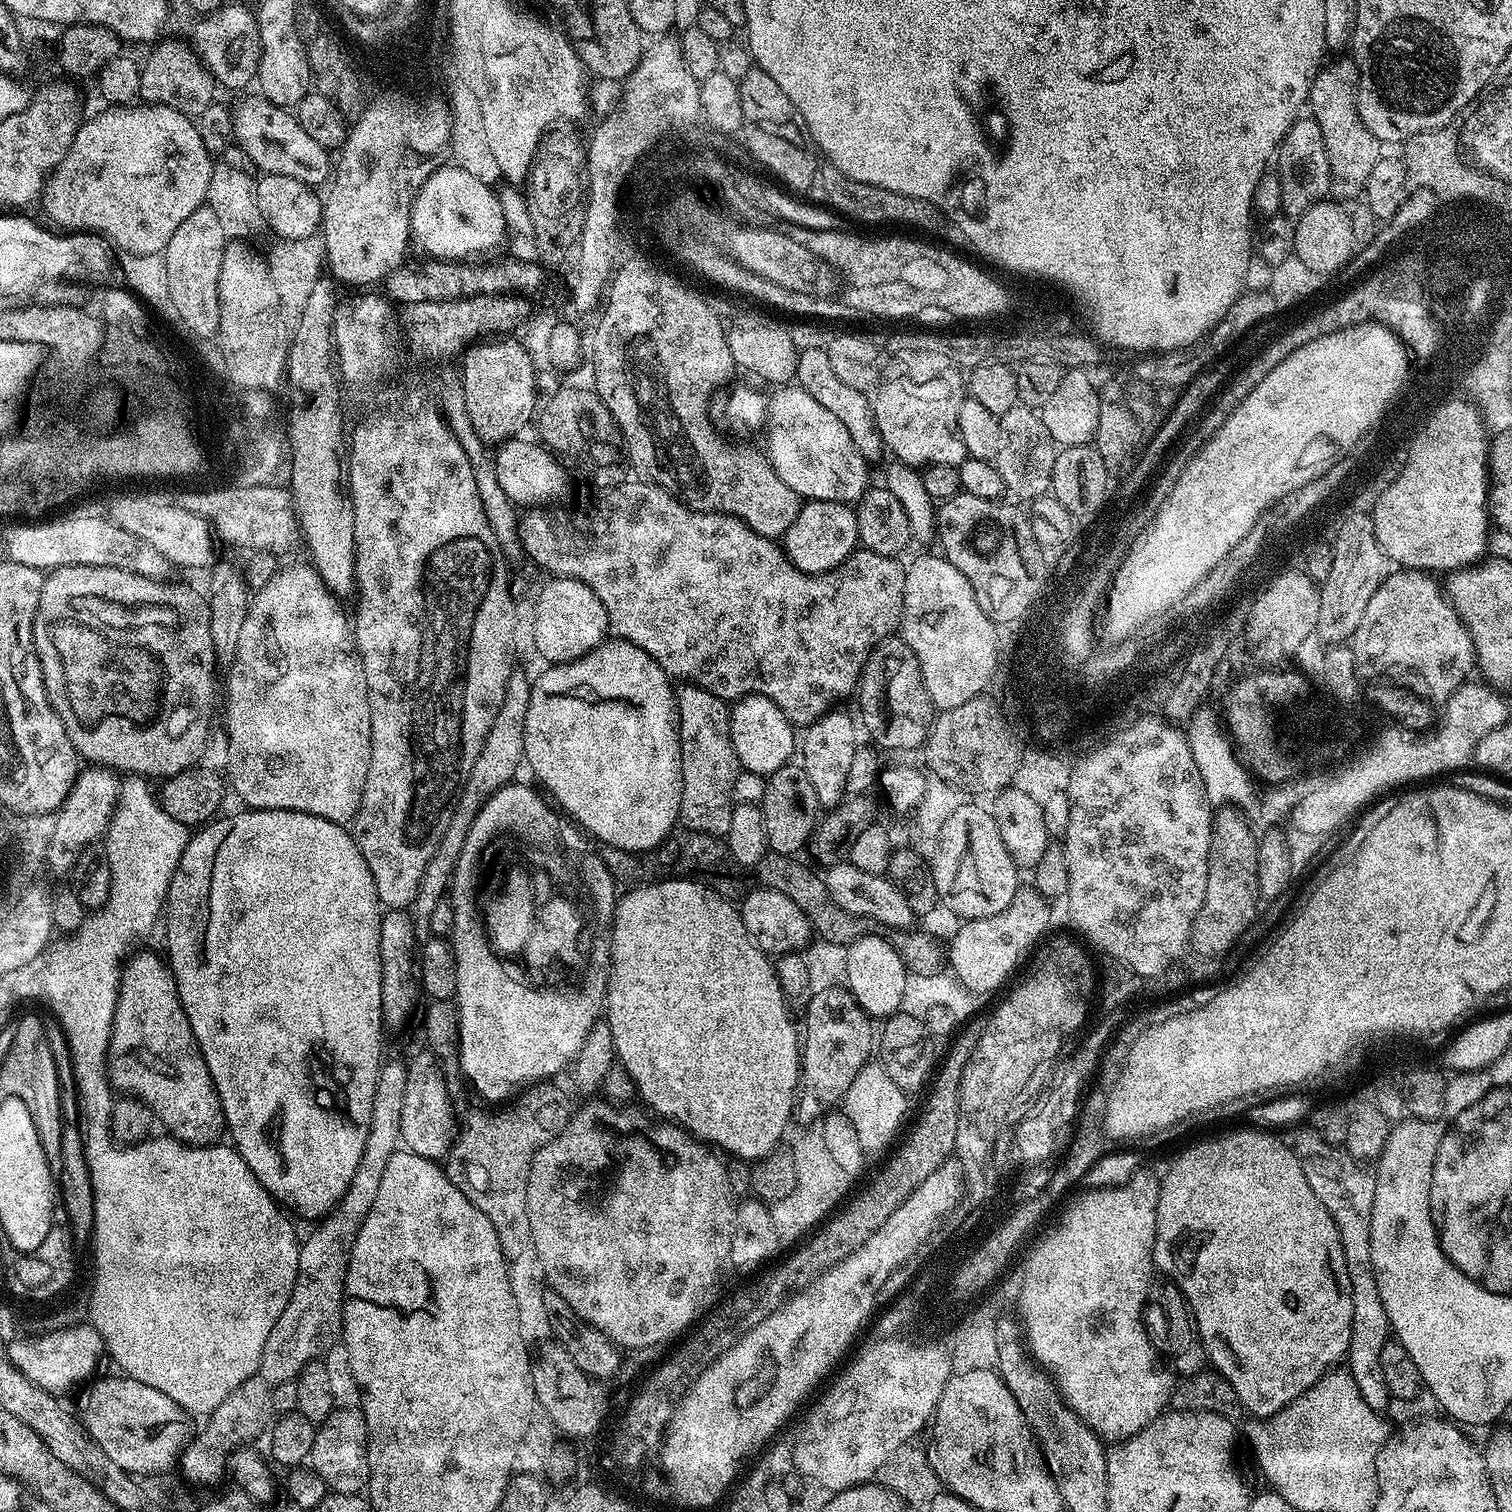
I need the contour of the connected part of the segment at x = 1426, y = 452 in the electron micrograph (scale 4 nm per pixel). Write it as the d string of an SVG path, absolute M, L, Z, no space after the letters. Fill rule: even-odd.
M1463 404L1442 408L1424 436L1416 440L1408 472L1380 501L1378 542L1389 561L1401 569L1451 574L1485 555L1488 524L1490 528L1490 458L1484 455L1480 419Z

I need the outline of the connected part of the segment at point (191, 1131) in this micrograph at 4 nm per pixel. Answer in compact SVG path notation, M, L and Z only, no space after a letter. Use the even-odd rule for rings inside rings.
M156 954L137 960L135 967L129 971L129 977L121 983L120 999L116 1001L116 1022L111 1028L113 1052L110 1056L110 1076L117 1089L125 1088L125 1093L147 1101L159 1123L161 1120L175 1139L201 1146L215 1144L226 1128L220 1095L210 1078L206 1058L202 1058L202 1050L190 1030L190 1022L182 1010L172 969L161 957L160 960Z

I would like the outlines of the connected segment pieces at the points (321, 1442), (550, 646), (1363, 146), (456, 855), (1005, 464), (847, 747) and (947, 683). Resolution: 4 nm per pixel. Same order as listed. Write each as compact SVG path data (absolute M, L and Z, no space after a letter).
M337 1408L316 1429L307 1463L332 1492L360 1494L368 1487L368 1427L360 1408Z
M552 578L549 584L535 597L537 614L534 621L535 651L549 665L568 664L582 658L604 643L609 635L608 615L600 599L577 580Z
M1345 56L1330 64L1325 63L1316 73L1311 84L1309 107L1312 108L1312 118L1319 124L1322 130L1323 140L1326 142L1327 154L1330 158L1331 184L1333 197L1338 200L1347 200L1367 189L1371 171L1382 155L1382 142L1367 129L1357 112L1357 68L1351 57Z
M520 670L513 671L512 677L506 682L506 694L502 698L502 706L498 710L498 718L494 718L494 726L490 726L490 734L486 734L486 742L474 758L474 767L466 778L464 787L460 789L460 801L456 804L454 814L450 818L450 826L446 826L446 834L442 834L442 842L438 842L438 850L434 850L434 858L426 866L426 874L422 874L422 886L410 905L412 921L417 937L432 936L430 930L430 914L434 914L434 906L445 899L444 891L456 872L456 866L461 863L462 846L466 842L466 834L478 818L478 810L482 810L485 802L500 788L513 783L517 779L516 771L520 764L525 763L524 735L526 734L526 710L530 710L530 694L533 681L527 680Z
M1017 402L999 418L1002 442L998 445L994 463L1005 489L1009 493L1012 491L1017 496L1013 497L1020 502L1031 502L1040 496L1049 495L1058 446L1054 438L1050 438L1050 430L1046 430L1039 411Z
M829 710L807 725L798 740L799 763L806 770L806 778L810 778L810 783L814 785L820 803L824 806L835 806L845 799L844 786L850 774L850 762L854 762L854 754L858 747L858 724L853 713L851 716L848 712L836 711Z
M935 555L936 556L916 556L912 561L907 561L904 570L904 609L900 615L898 632L910 646L910 650L914 650L914 658L918 658L918 666L922 670L922 682L926 686L926 694L930 694L933 709L943 710L969 701L971 695L975 694L977 688L980 688L988 678L988 674L992 671L994 626L991 622L991 618L982 610L982 606L978 606L978 602L974 598L974 590L970 590L970 582L966 582L966 578L962 578L962 570L955 568L950 561L944 559L943 555Z

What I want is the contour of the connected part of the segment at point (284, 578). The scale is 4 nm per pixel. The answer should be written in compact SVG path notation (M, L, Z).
M311 567L288 568L269 575L260 593L251 601L246 622L242 622L242 634L238 634L236 654L231 661L232 673L228 676L228 772L226 780L231 791L237 792L252 810L277 808L314 814L335 824L347 825L356 819L362 794L366 786L366 774L370 770L372 757L372 735L370 734L370 698L366 686L366 670L356 646L353 625L348 625L341 601L323 584L322 578Z

